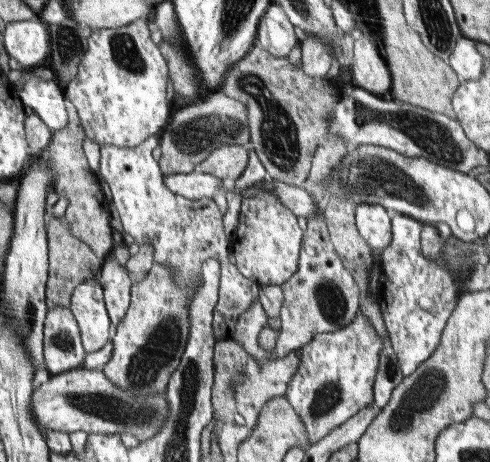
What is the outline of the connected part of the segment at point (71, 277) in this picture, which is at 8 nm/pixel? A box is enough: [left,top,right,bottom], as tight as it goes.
[47,216,103,308]

